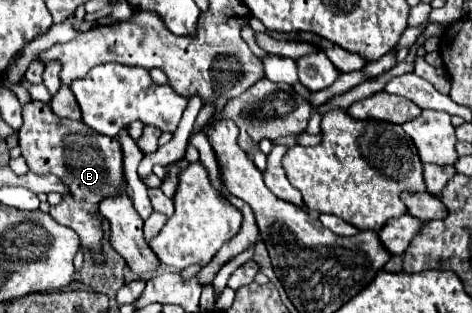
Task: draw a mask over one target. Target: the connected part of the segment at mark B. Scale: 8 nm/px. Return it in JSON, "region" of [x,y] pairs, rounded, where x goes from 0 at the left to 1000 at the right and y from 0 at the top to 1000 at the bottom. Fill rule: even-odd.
{"region":[[[68,323],[47,342],[51,399],[38,419],[47,502],[55,508],[68,553],[114,553],[144,597],[144,623],[131,623],[131,642],[106,661],[106,693],[148,732],[169,757],[169,789],[195,802],[199,840],[220,840],[216,815],[216,693],[208,655],[233,623],[250,623],[254,597],[267,585],[258,546],[258,470],[246,438],[203,431],[186,419],[178,387],[144,387],[144,406],[131,406],[131,380],[110,361],[110,348],[85,323]]]}

